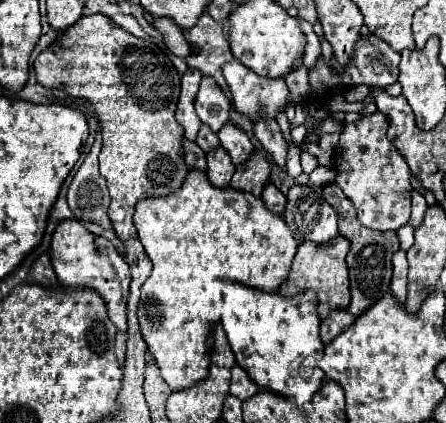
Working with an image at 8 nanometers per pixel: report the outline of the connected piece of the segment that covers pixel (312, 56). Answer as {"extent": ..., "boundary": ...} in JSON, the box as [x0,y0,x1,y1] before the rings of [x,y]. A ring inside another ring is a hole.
{"extent":[299,19,321,69],"boundary":[[[299,19],[299,25],[301,25],[301,29],[303,29],[305,37],[307,37],[307,47],[305,47],[303,65],[305,65],[307,69],[313,69],[315,63],[319,61],[319,57],[321,57],[321,43],[319,43],[315,31],[313,31],[313,25],[307,25],[303,19]]]}

